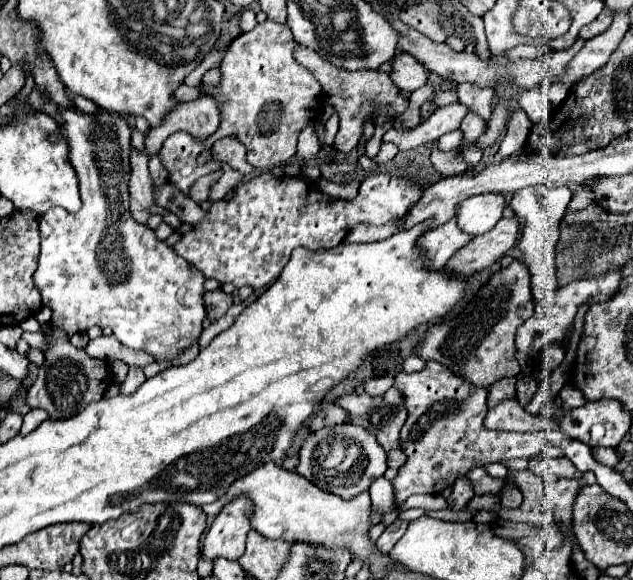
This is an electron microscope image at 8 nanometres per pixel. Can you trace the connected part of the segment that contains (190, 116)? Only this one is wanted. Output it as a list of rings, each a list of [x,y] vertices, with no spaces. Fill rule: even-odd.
[[[210,96],[178,104],[162,118],[158,126],[148,130],[144,150],[148,156],[156,156],[162,148],[162,142],[178,130],[192,134],[196,140],[206,140],[218,130],[218,124],[220,124],[218,102],[214,102]]]

